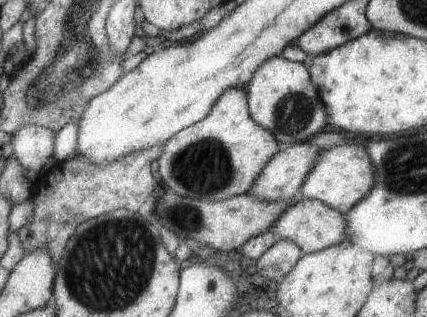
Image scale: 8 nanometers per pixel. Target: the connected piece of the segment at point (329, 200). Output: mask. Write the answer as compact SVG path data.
M357 141L356 144L350 142L350 144L330 146L318 154L314 168L306 176L306 182L302 184L299 192L305 198L318 200L326 206L346 214L358 200L362 200L362 198L366 198L366 194L370 194L370 190L376 182L372 168L374 166L372 166L372 160L370 160L363 141Z

